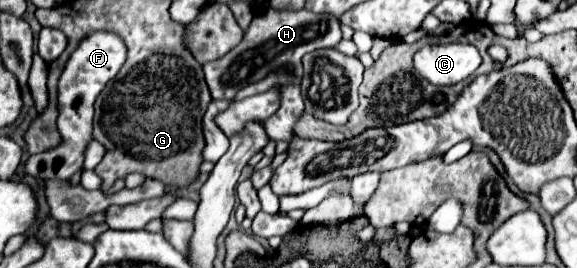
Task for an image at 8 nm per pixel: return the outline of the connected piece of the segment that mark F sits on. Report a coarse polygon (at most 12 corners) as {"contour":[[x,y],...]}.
{"contour":[[96,32],[58,80],[62,144],[30,156],[28,174],[68,180],[92,140],[94,100],[126,60]]}

